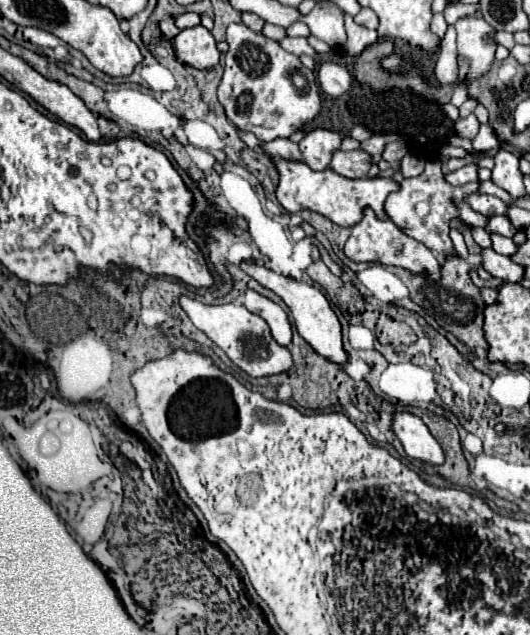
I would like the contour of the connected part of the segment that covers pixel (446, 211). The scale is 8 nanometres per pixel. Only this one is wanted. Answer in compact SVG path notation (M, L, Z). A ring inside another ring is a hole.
M429 161L423 175L413 177L413 179L401 179L399 183L401 183L401 187L397 191L393 191L393 195L389 195L389 199L385 201L385 213L399 229L403 229L409 237L427 245L439 259L455 253L453 243L449 239L449 221L451 219L463 219L471 227L485 227L487 225L487 217L475 213L465 203L465 197L469 193L477 191L481 181L467 183L465 187L453 187L443 181L441 161Z

